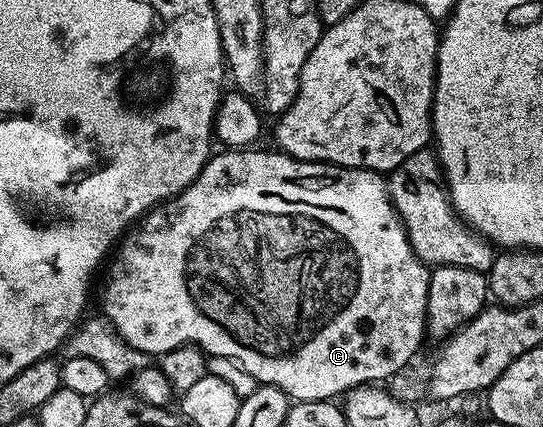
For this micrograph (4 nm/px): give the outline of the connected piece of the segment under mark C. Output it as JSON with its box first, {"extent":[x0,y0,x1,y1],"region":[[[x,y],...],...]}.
{"extent":[101,149,429,403],"region":[[[227,149],[222,152],[224,155],[219,155],[219,153],[212,154],[207,164],[201,169],[199,176],[180,195],[175,195],[172,199],[168,199],[166,203],[160,203],[158,207],[152,207],[142,219],[138,220],[137,225],[128,230],[118,244],[117,250],[110,256],[109,262],[105,267],[107,280],[103,283],[103,310],[101,310],[101,315],[111,323],[112,329],[124,342],[128,343],[133,349],[143,352],[148,357],[154,357],[154,355],[155,357],[162,357],[165,353],[169,353],[169,349],[197,345],[199,350],[208,357],[215,355],[234,360],[254,377],[256,384],[281,389],[286,393],[288,400],[291,401],[301,403],[331,401],[336,397],[345,395],[352,388],[359,387],[362,383],[375,385],[380,381],[390,380],[391,376],[396,375],[396,373],[408,366],[407,362],[418,353],[419,345],[422,339],[425,339],[429,271],[425,264],[415,256],[409,245],[403,223],[399,220],[399,214],[396,213],[387,192],[386,178],[378,171],[366,171],[363,167],[339,167],[335,163],[307,163],[304,159],[293,159],[290,155],[284,155],[275,149],[270,149],[271,151],[255,150],[259,149]]]}

